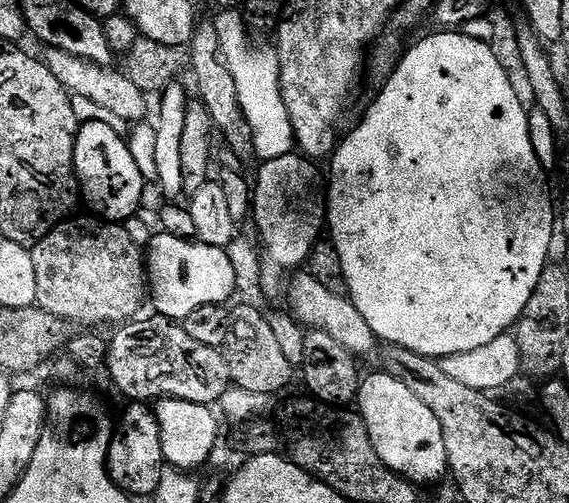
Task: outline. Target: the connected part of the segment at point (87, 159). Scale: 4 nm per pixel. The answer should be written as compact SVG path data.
M92 120L83 122L74 136L74 171L78 174L81 194L95 207L97 214L103 220L111 223L122 223L125 220L133 219L139 214L138 202L142 199L142 187L144 180L129 151L127 140L118 135L108 125L100 121Z

